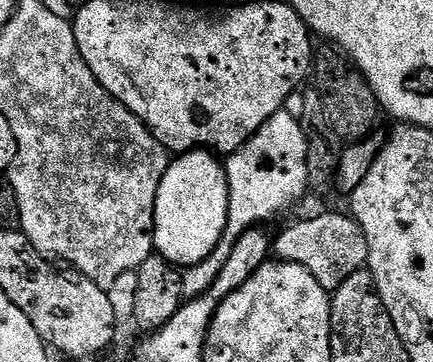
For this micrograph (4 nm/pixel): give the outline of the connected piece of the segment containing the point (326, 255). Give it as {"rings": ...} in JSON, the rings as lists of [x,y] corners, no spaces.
{"rings":[[[323,213],[308,221],[291,225],[273,241],[273,253],[280,261],[297,263],[305,267],[329,291],[341,287],[349,275],[360,272],[367,263],[367,240],[354,216],[343,213]]]}

